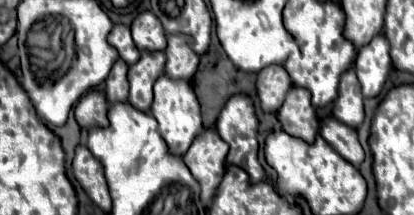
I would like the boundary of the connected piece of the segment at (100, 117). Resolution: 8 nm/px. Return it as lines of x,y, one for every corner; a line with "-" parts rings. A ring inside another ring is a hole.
91,89
87,95
83,95
75,107
75,119
81,127
105,127
107,125
107,107
109,101
105,97
105,91

